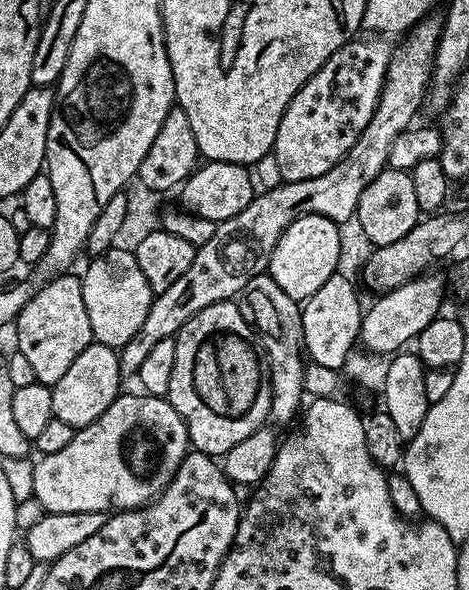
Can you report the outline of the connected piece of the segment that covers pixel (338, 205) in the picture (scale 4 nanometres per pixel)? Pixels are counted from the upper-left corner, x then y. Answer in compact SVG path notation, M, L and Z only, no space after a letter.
M428 16L398 39L399 46L397 42L391 51L389 68L377 108L373 112L373 120L365 124L365 132L357 136L353 148L349 148L349 152L345 152L345 156L341 156L341 160L337 160L329 172L321 172L321 176L316 178L282 181L277 188L256 194L249 205L237 212L237 216L216 225L212 238L196 249L189 269L170 288L165 288L165 292L152 297L145 324L141 324L133 340L126 342L119 350L120 375L138 375L141 363L156 346L157 340L174 338L194 314L209 308L209 304L234 299L243 291L245 284L253 280L253 276L264 273L270 267L273 248L277 240L281 240L281 232L285 232L293 220L310 214L325 216L340 224L350 223L354 219L361 192L369 188L370 181L375 180L382 170L388 169L387 157L389 148L393 148L393 140L397 140L401 132L412 129L419 108L424 107L442 31L442 21L438 17Z

